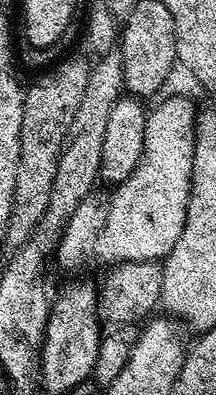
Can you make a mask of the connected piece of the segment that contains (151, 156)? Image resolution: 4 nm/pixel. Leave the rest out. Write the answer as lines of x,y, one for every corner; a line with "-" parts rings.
173,95
165,99
157,108
150,110
145,117
145,136
143,137
143,153
136,169
121,183
112,188
113,196
105,200
98,193
90,193
81,202
79,209
69,218
61,240
57,242
55,263
73,271
81,267
85,259
98,259
108,265
134,263
151,259
164,260
171,253
175,241
179,241
179,233
183,233
183,225
187,217
190,191
192,189
192,159
195,153
196,137
194,123
197,122
199,111
185,95

